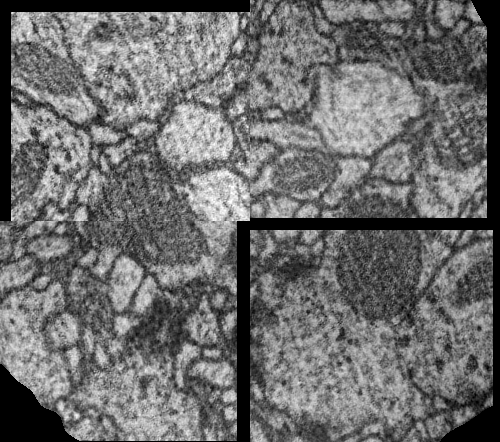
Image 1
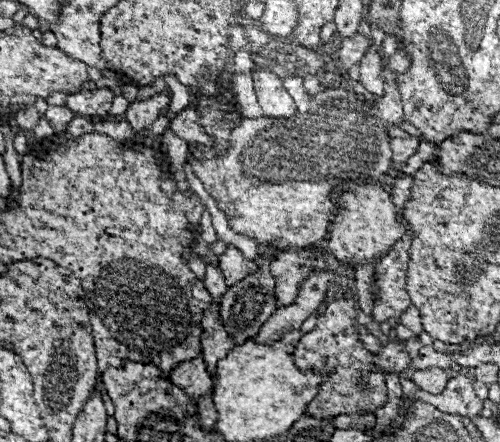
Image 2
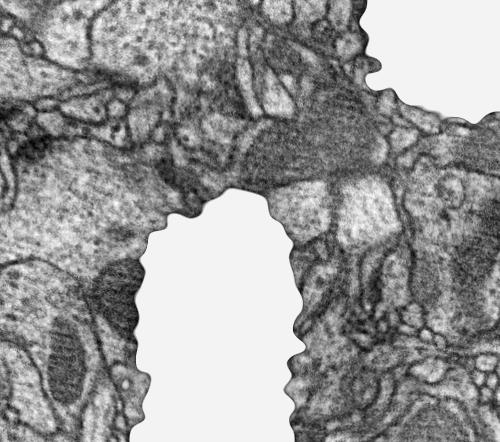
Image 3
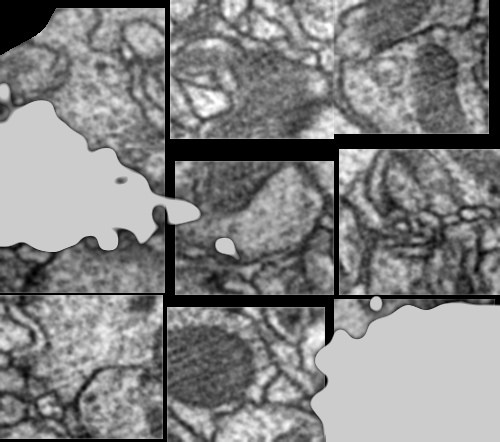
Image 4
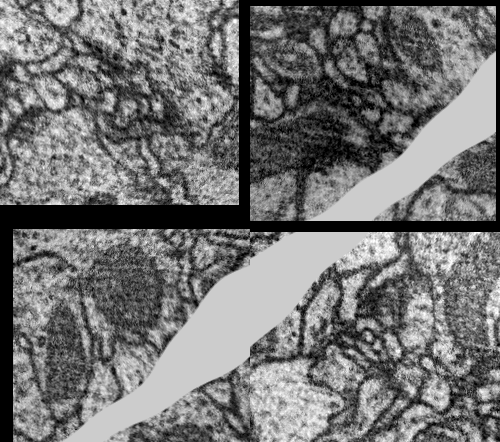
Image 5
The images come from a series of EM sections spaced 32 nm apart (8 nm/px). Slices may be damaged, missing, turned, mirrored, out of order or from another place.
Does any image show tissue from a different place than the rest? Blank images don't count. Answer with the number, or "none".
none

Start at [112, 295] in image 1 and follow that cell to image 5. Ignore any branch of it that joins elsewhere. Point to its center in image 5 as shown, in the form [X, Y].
[265, 105]

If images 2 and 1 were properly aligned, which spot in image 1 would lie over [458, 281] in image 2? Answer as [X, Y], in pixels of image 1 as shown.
[190, 31]

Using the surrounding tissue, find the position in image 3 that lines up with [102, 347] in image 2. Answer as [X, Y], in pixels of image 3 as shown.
[109, 344]

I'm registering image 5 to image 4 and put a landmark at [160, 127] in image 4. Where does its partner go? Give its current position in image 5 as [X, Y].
[215, 63]

